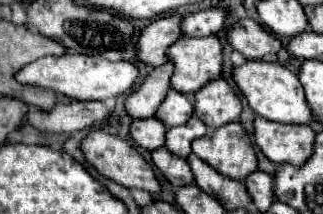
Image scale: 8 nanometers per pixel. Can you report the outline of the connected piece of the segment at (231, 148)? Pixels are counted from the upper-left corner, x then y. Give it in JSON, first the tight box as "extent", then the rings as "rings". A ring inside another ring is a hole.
{"extent":[193,123,257,181],"rings":[[[227,123],[217,129],[217,137],[201,137],[193,143],[193,153],[215,167],[221,175],[243,181],[257,169],[257,157],[241,123]]]}

